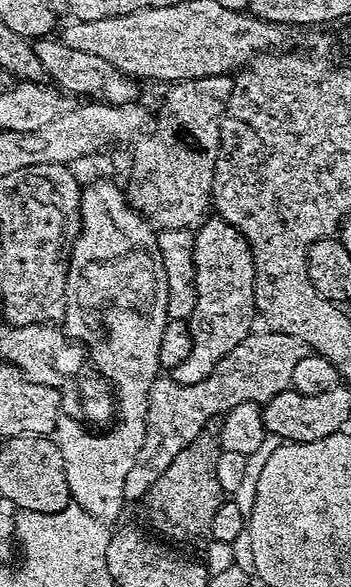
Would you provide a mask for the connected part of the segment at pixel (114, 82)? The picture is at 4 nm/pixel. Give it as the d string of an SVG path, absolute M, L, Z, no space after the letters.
M57 37L38 39L34 42L34 47L36 56L43 62L46 76L51 79L53 77L54 84L68 94L85 95L81 97L113 106L133 103L140 98L138 82L132 76L115 69L110 62L104 61L103 57L74 49Z

